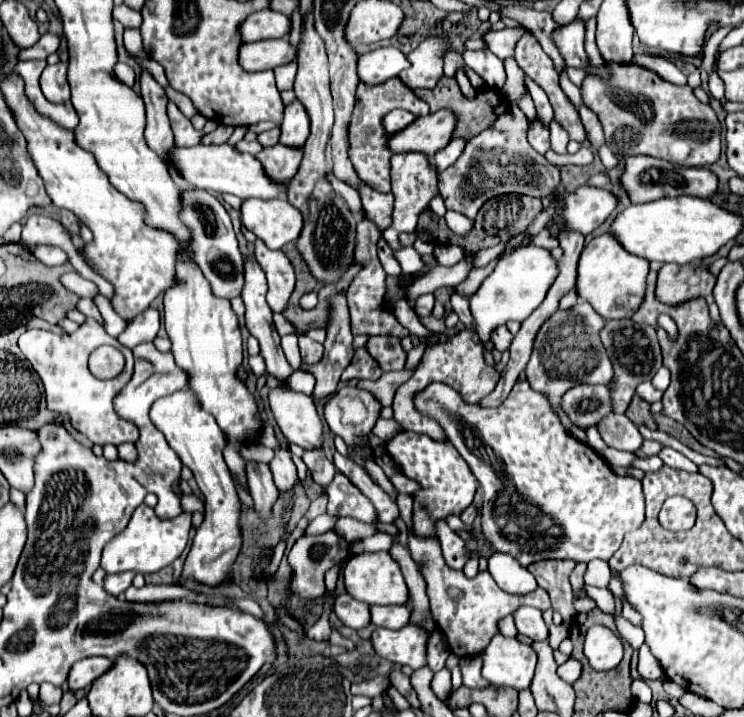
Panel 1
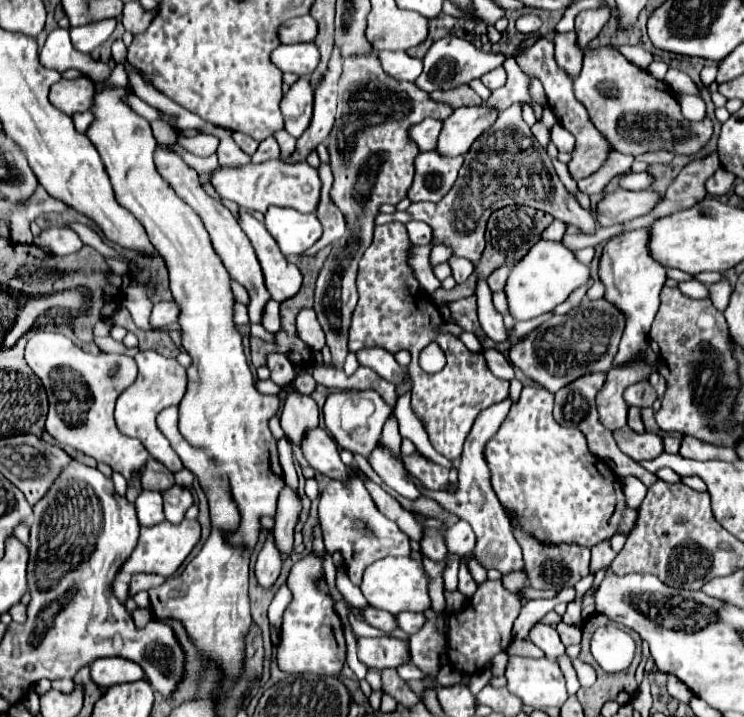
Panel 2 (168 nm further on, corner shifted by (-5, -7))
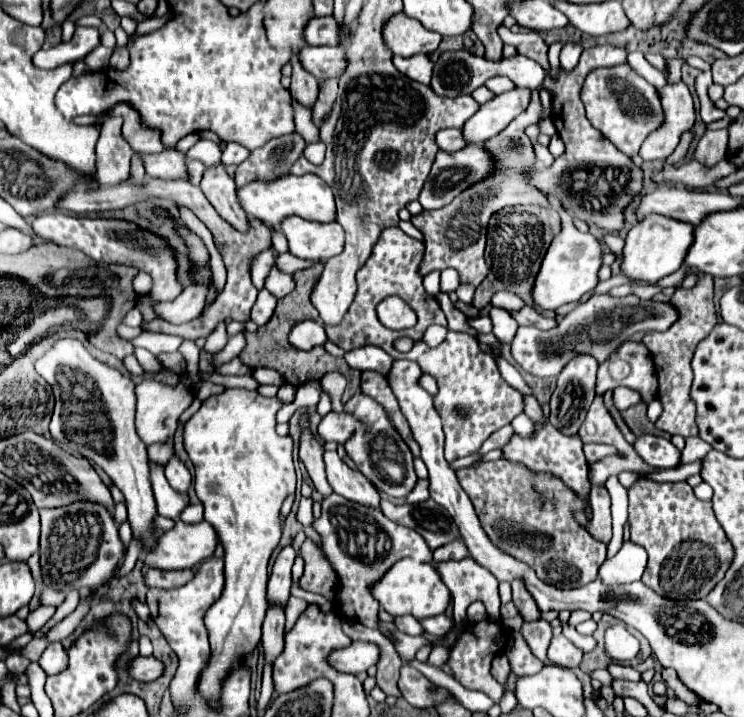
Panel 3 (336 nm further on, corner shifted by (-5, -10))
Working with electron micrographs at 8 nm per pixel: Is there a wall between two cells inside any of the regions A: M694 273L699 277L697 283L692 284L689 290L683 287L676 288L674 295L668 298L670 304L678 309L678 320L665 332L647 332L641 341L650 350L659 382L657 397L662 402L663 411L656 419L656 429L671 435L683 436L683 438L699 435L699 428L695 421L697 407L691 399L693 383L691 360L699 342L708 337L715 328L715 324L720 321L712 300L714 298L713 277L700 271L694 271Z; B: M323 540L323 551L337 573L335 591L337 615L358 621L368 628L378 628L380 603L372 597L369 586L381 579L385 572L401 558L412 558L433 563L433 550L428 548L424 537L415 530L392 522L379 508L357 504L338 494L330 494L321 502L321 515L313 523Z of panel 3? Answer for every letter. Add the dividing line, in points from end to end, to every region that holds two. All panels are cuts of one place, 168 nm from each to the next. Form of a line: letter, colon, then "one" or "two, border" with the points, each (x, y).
A: one
B: one

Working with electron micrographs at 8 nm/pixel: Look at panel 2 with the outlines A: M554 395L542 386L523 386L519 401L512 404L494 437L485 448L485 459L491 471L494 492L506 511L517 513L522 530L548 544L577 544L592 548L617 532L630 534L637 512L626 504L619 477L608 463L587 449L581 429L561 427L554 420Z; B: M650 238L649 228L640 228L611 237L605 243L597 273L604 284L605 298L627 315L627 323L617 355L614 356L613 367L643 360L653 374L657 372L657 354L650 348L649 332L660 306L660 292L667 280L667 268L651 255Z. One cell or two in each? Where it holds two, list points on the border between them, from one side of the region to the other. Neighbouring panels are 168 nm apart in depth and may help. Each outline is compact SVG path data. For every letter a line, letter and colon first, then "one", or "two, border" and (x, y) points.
A: one
B: one

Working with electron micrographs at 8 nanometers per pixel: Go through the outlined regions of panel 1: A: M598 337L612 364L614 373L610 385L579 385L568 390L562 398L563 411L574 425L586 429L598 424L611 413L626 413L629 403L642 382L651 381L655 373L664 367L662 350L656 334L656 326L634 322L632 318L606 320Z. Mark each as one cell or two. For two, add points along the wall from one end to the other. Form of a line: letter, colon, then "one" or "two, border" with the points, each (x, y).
A: two, border (608, 385), (611, 399), (614, 412)

